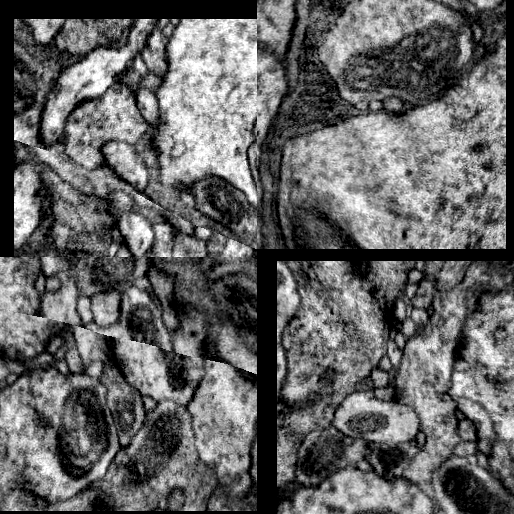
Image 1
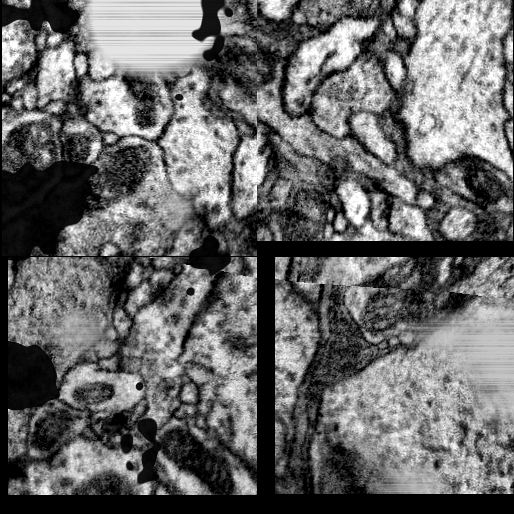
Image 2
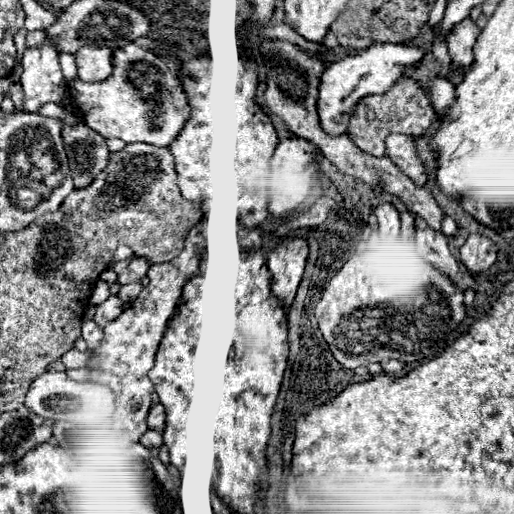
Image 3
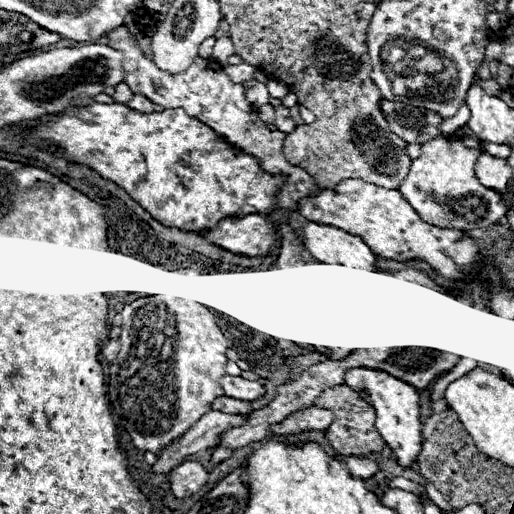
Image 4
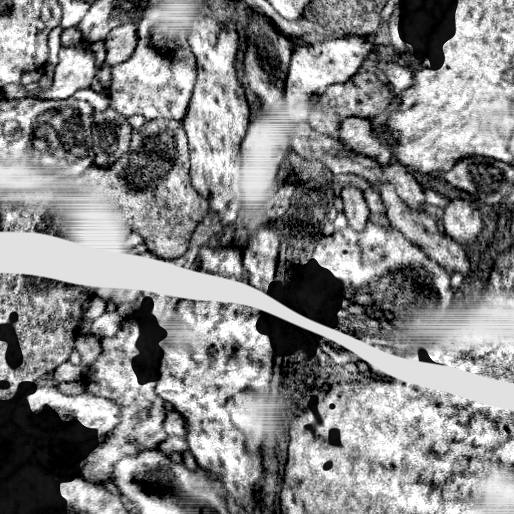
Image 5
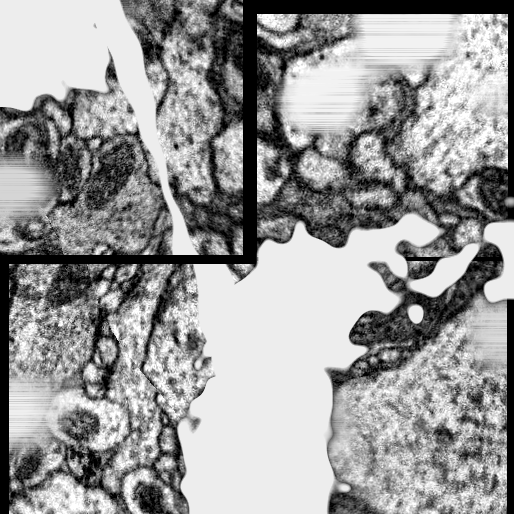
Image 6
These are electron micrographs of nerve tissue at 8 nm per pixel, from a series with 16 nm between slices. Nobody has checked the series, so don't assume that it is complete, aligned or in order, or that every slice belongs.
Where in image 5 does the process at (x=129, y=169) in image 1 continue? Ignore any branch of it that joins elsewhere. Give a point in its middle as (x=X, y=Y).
(x=355, y=131)

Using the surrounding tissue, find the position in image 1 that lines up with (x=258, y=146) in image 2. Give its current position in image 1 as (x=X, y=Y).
(x=33, y=188)

